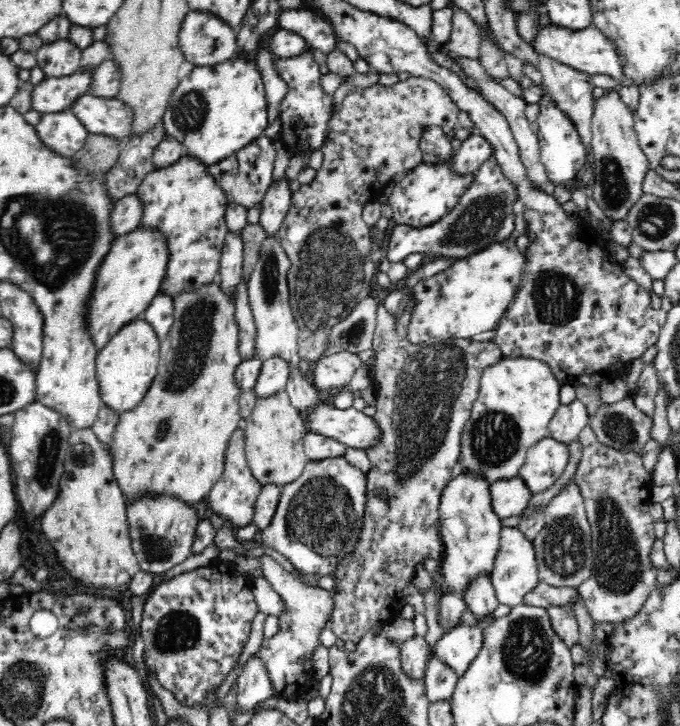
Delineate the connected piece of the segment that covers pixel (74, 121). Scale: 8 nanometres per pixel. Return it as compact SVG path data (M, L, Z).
M72 109L43 114L35 128L48 147L67 157L80 151L90 134Z

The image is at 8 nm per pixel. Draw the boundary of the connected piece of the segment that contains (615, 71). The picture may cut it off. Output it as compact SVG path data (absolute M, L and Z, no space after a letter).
M549 25L543 28L541 36L537 38L538 53L546 53L547 56L572 66L575 70L592 74L607 74L619 80L624 76L624 66L621 55L613 40L602 33L601 29L591 25L588 28L570 29L560 26Z

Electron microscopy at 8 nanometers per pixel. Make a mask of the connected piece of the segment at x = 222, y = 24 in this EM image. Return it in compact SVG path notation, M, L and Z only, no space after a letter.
M188 10L180 26L179 46L185 61L195 66L222 64L223 61L235 57L238 48L238 34L228 22L210 10Z

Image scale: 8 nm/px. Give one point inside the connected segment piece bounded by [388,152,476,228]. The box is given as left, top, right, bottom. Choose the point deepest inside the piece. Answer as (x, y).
(428, 192)

